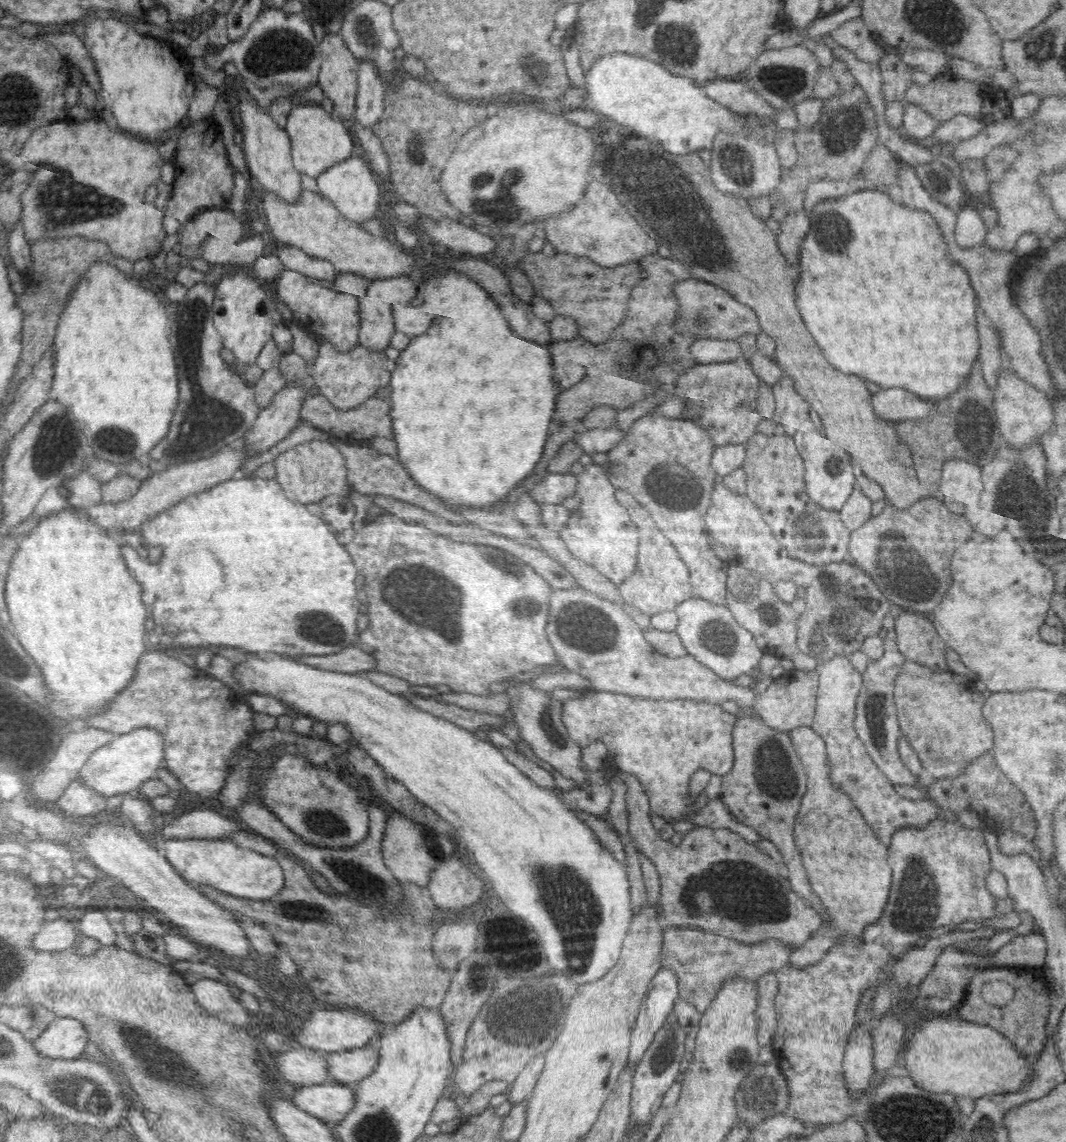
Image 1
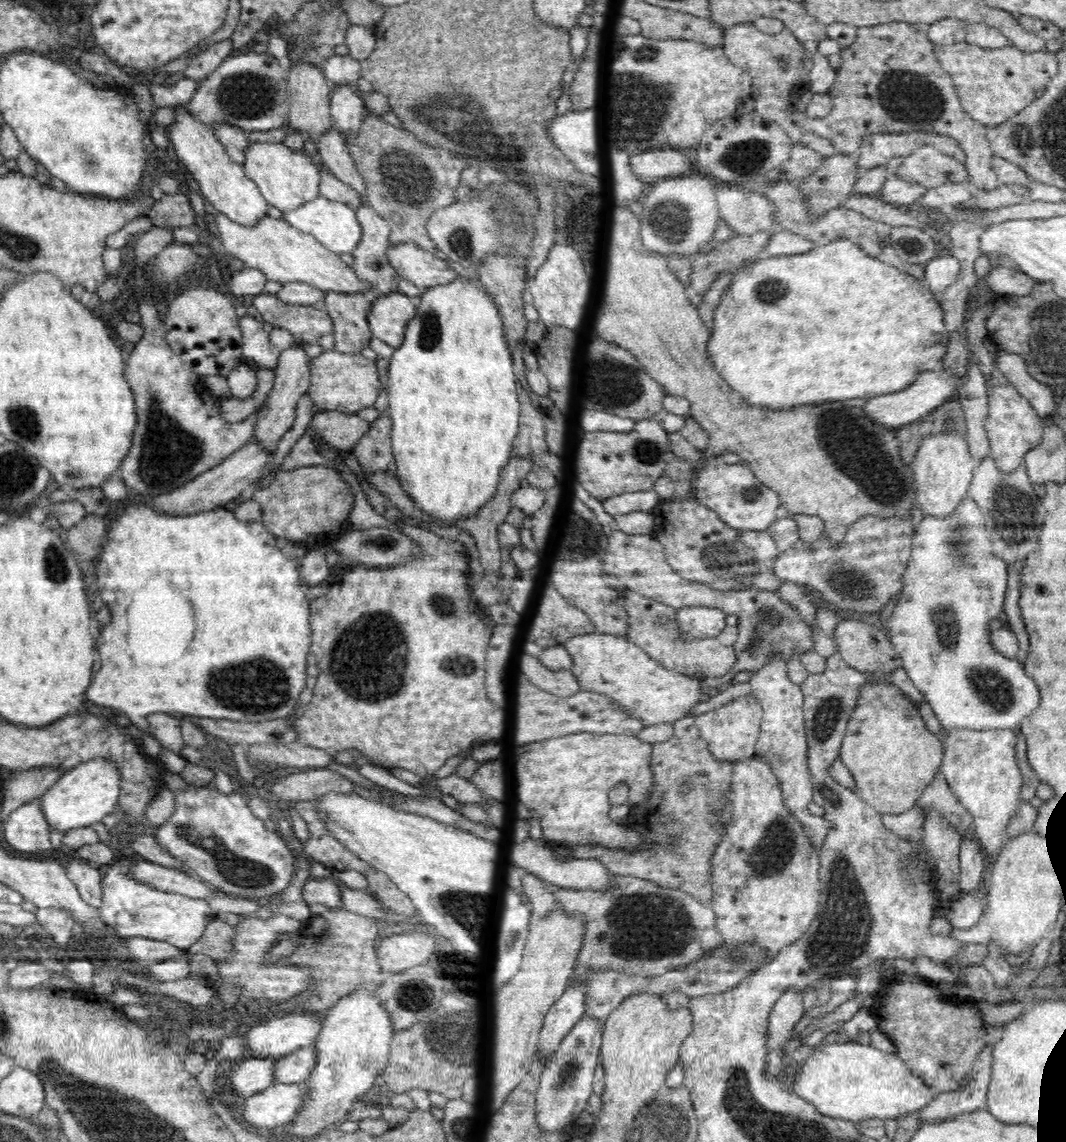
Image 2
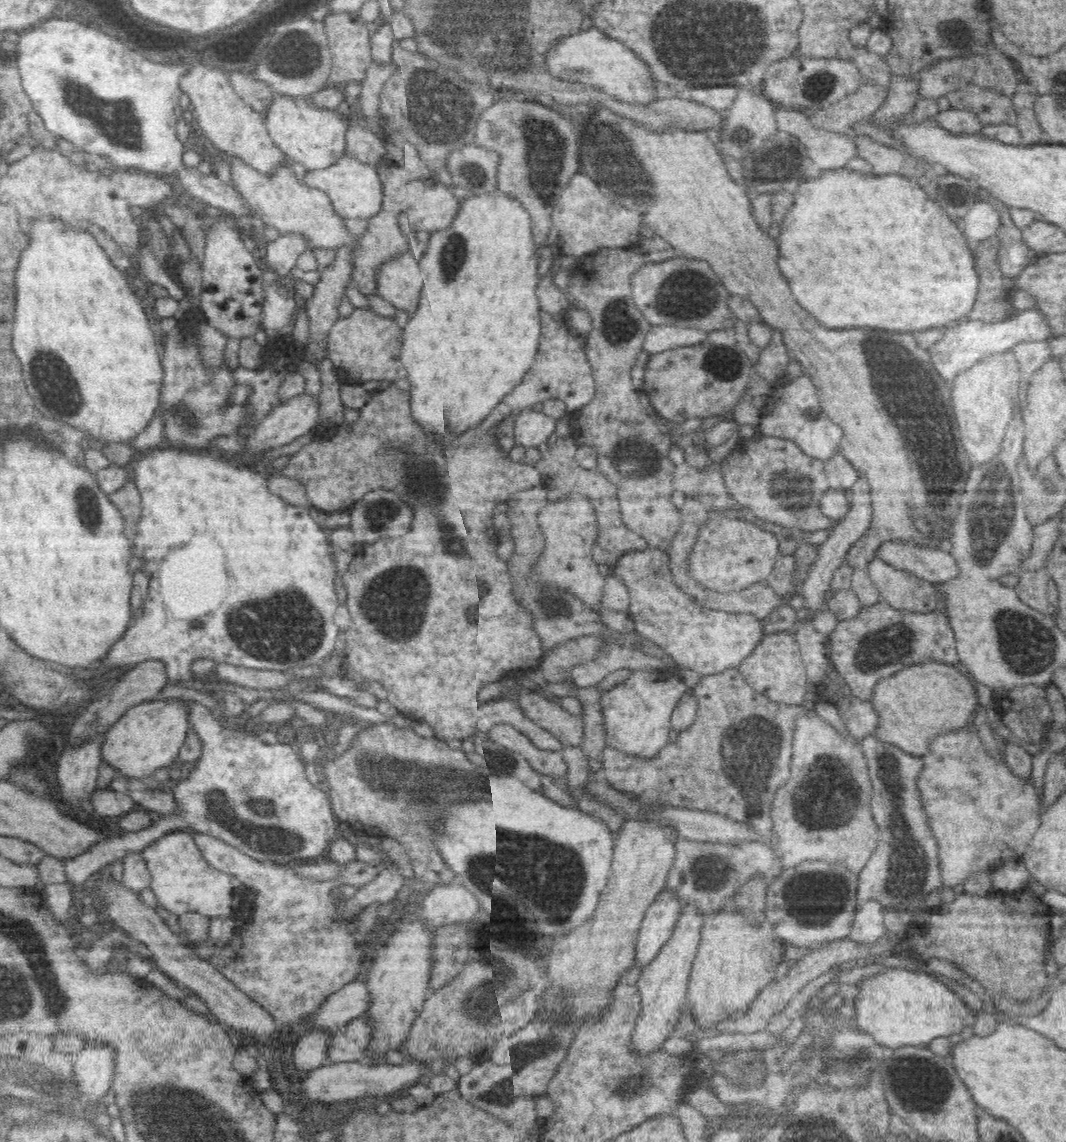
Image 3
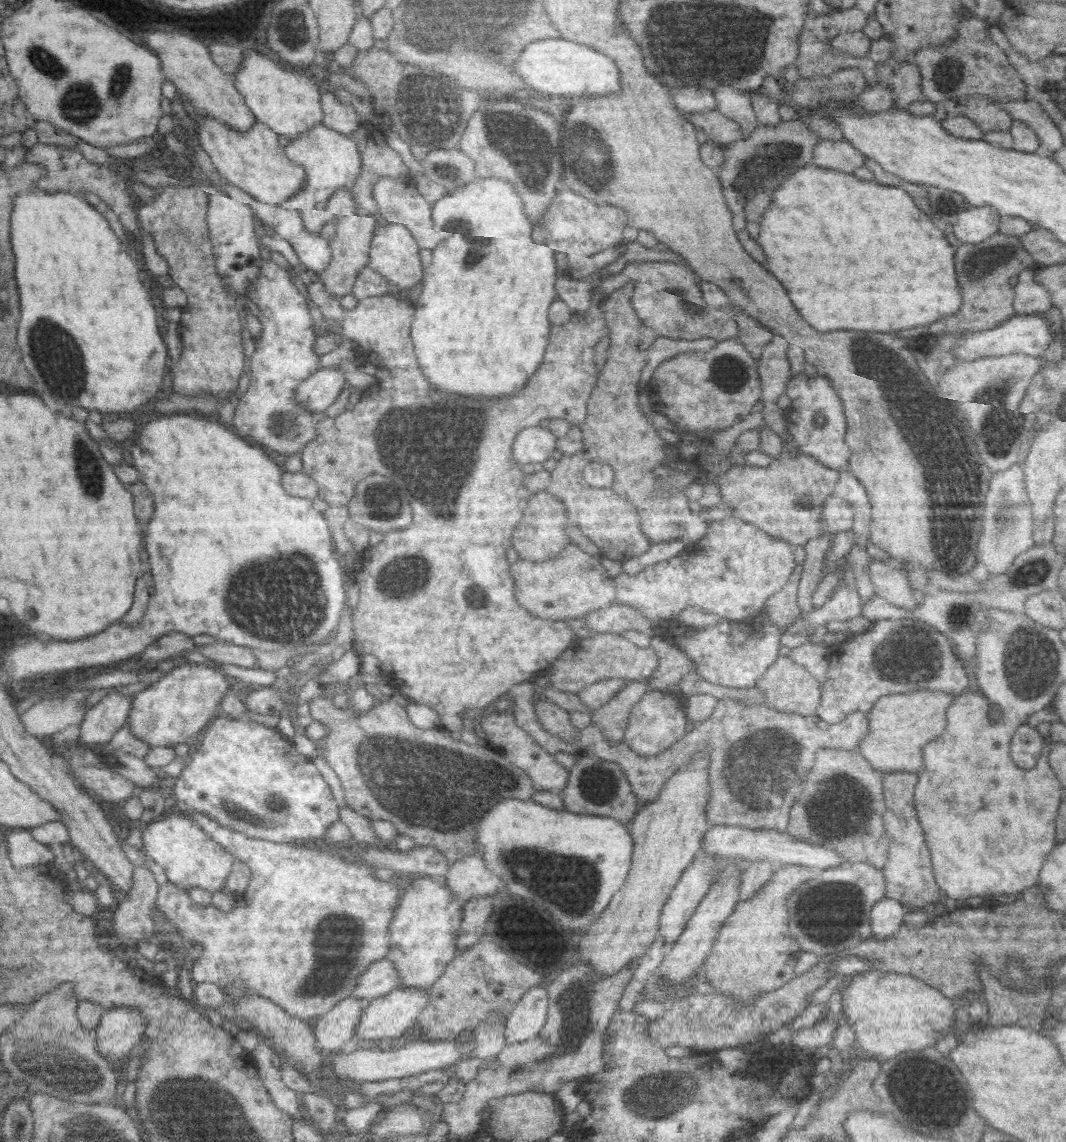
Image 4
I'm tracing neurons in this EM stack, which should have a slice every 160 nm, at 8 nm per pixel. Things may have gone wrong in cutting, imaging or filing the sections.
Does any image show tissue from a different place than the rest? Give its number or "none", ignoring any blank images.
none

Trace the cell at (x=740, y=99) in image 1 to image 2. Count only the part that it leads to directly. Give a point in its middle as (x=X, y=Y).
(x=657, y=165)

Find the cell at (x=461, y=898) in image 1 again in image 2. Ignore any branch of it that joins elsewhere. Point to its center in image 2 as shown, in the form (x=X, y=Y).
(x=361, y=903)

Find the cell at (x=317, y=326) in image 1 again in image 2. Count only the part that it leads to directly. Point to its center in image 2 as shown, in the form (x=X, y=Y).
(x=308, y=324)

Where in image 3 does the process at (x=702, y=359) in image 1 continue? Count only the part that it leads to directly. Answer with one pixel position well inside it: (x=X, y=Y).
(x=659, y=340)

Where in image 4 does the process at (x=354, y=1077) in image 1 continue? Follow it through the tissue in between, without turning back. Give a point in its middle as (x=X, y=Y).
(x=393, y=1016)

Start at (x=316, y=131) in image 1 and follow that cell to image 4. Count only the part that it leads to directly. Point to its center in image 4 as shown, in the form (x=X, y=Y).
(x=288, y=102)

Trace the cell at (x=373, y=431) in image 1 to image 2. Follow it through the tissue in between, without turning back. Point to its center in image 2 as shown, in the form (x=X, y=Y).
(x=343, y=429)

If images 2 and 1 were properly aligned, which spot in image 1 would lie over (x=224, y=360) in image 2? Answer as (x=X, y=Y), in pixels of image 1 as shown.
(x=253, y=332)

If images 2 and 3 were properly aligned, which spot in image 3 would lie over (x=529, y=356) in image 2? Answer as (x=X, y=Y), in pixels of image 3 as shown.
(x=551, y=282)

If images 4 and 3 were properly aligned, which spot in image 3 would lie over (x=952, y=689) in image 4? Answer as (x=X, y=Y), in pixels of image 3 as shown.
(x=941, y=673)

